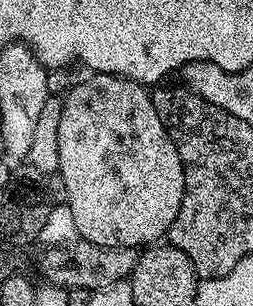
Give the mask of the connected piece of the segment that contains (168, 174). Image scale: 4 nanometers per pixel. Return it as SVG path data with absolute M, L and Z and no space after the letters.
M92 73L91 78L84 82L76 81L71 89L67 91L63 98L63 111L61 112L61 163L63 171L67 176L68 190L71 191L71 203L74 207L73 220L77 224L79 238L85 242L92 242L98 246L118 246L120 248L146 248L158 243L159 238L168 233L177 220L177 212L183 203L185 196L185 172L183 171L183 161L175 147L175 141L169 136L165 124L161 124L161 116L157 116L157 108L153 108L151 90L141 82L134 82L128 78L122 78L116 74Z

